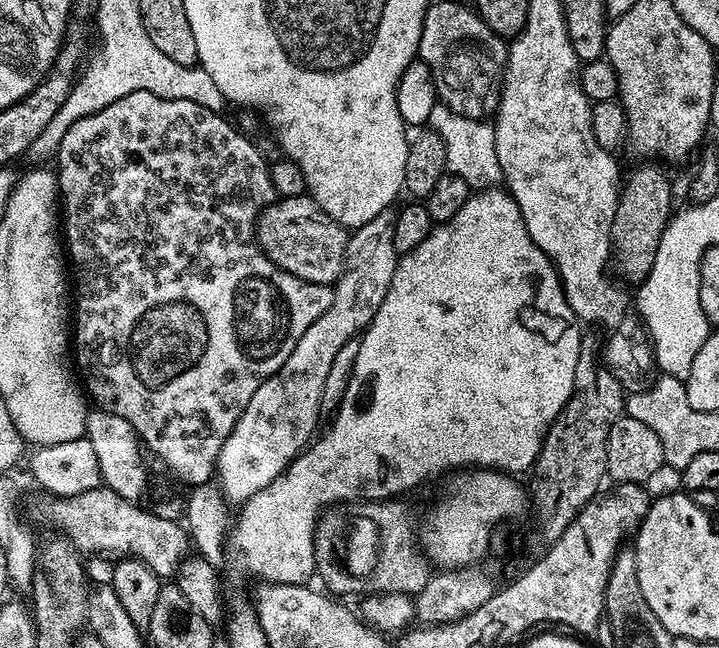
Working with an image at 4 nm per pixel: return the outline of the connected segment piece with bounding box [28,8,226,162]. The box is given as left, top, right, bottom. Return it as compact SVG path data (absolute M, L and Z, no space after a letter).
M98 8L94 28L97 38L100 38L100 46L97 52L95 49L85 65L77 84L70 92L70 97L63 102L49 125L31 143L29 157L38 159L38 162L53 159L61 146L62 138L74 122L110 106L128 94L137 93L138 90L146 90L147 93L171 100L197 102L198 105L219 113L224 110L224 95L218 90L210 74L197 65L178 63L167 57L146 34L141 19L128 20L128 16L124 16L126 10L128 8L120 8L120 12L116 12L116 8Z

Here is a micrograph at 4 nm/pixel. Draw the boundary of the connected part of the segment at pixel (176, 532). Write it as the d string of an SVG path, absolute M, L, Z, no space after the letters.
M106 486L91 488L77 496L48 496L33 506L32 512L40 520L49 520L56 528L61 528L63 535L76 545L76 551L88 556L112 556L111 558L138 558L154 570L161 578L175 577L180 571L180 564L190 555L190 537L183 523L162 518L155 510L148 512L139 508L139 503L122 498Z

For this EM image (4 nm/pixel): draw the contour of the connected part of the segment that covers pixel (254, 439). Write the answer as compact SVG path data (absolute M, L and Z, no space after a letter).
M389 210L370 218L349 235L344 255L344 273L338 277L332 288L330 307L324 311L322 318L318 318L318 322L313 322L307 328L302 338L298 338L298 346L290 350L290 358L282 362L280 369L270 378L266 378L262 386L258 386L258 390L254 390L254 398L250 398L242 418L238 418L234 430L226 438L216 463L216 482L229 505L242 506L250 497L258 494L258 490L270 486L270 482L274 482L278 474L286 471L292 459L300 455L313 439L317 431L316 423L322 419L322 386L326 386L326 374L330 374L334 357L338 350L342 350L342 346L346 346L346 342L357 339L363 333L374 314L378 314L378 306L382 306L386 290L390 290L390 278L394 278L398 259L398 253L394 250L395 221L396 212Z

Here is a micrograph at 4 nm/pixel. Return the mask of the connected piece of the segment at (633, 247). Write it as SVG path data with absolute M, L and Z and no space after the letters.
M644 162L628 178L620 191L618 210L612 227L614 258L621 272L634 284L638 284L650 272L658 252L665 226L672 217L672 183L669 173L665 173L654 162Z

